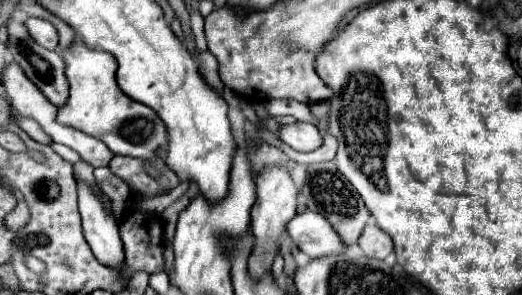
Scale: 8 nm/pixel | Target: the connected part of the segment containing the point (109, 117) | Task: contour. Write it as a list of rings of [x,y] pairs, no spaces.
[[[74,40],[66,50],[62,50],[66,62],[66,76],[70,82],[70,98],[58,108],[58,122],[78,128],[90,136],[102,140],[114,154],[134,156],[144,162],[164,156],[168,134],[158,118],[158,114],[126,96],[116,84],[116,58],[104,50],[88,48],[82,40]]]

